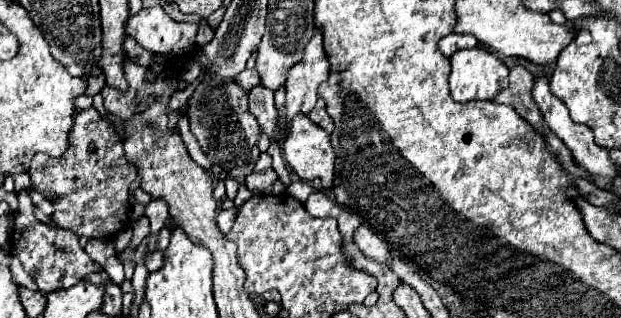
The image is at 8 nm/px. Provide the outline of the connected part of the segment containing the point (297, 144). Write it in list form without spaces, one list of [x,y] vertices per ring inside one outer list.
[[[295,116],[295,120],[289,126],[289,132],[285,134],[285,142],[283,142],[285,162],[295,170],[295,174],[305,182],[319,178],[325,190],[333,188],[333,174],[335,174],[335,152],[331,148],[329,138],[331,136],[323,128],[313,124],[307,116]]]

